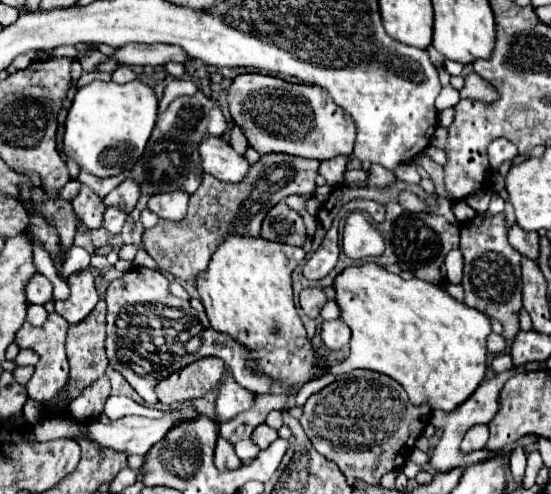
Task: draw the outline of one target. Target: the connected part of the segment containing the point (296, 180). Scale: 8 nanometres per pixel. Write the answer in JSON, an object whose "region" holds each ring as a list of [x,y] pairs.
{"region":[[[282,153],[262,155],[258,163],[250,165],[250,171],[246,173],[246,179],[242,179],[242,183],[222,183],[220,179],[204,173],[198,191],[190,195],[186,219],[180,219],[180,223],[160,219],[158,225],[142,233],[146,253],[158,263],[160,269],[170,271],[182,281],[194,283],[194,277],[208,267],[210,255],[226,237],[226,233],[260,235],[260,225],[266,213],[292,193],[310,197],[316,191],[316,177],[318,161]]]}

